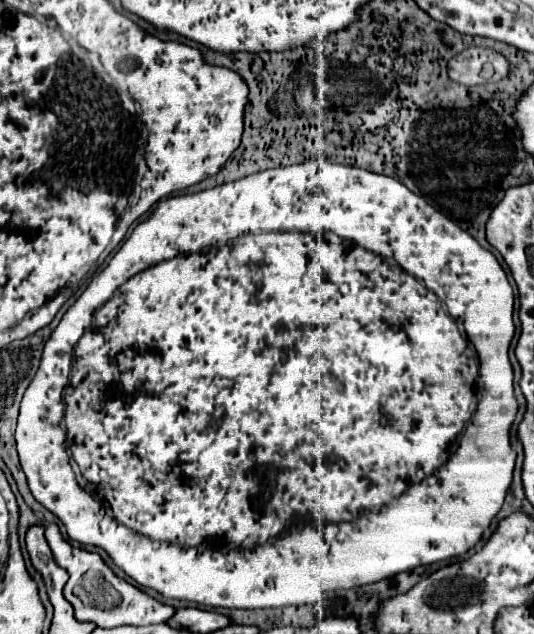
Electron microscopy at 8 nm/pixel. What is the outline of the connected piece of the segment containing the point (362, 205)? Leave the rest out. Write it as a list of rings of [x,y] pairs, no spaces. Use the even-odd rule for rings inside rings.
[[[308,160],[308,162],[302,162],[302,164],[294,164],[294,166],[284,166],[284,168],[272,168],[272,170],[264,170],[264,172],[258,172],[258,174],[252,174],[252,176],[246,176],[246,178],[240,178],[240,180],[236,180],[236,182],[228,182],[228,184],[222,184],[222,186],[216,186],[216,188],[212,188],[212,190],[204,190],[204,192],[198,192],[198,194],[186,194],[186,196],[174,196],[174,198],[168,198],[168,200],[162,200],[162,202],[160,202],[160,204],[158,204],[158,206],[156,206],[156,210],[154,210],[154,212],[152,212],[152,216],[150,216],[150,218],[146,218],[146,220],[144,220],[144,222],[140,222],[140,224],[138,224],[138,226],[136,226],[136,228],[134,228],[134,230],[132,230],[132,234],[130,234],[130,238],[128,238],[128,240],[126,240],[126,242],[124,242],[124,244],[122,244],[122,248],[120,248],[120,250],[118,250],[118,252],[116,252],[116,254],[114,254],[114,258],[112,258],[112,260],[110,260],[110,264],[108,264],[108,266],[106,266],[106,268],[104,268],[104,270],[102,270],[102,272],[100,272],[100,274],[98,274],[98,276],[96,276],[96,278],[94,278],[94,280],[92,280],[92,282],[90,282],[90,284],[88,284],[88,288],[86,288],[86,290],[84,290],[84,292],[82,292],[82,296],[80,296],[80,298],[78,298],[78,300],[76,300],[76,302],[74,302],[74,304],[72,304],[72,306],[70,306],[70,308],[68,308],[68,312],[66,312],[66,314],[64,314],[64,316],[62,316],[62,320],[60,320],[60,324],[58,324],[58,326],[56,326],[56,330],[54,330],[54,332],[52,332],[52,336],[50,336],[50,338],[48,338],[48,342],[46,342],[46,346],[44,346],[44,352],[42,352],[42,360],[40,360],[40,368],[38,368],[38,372],[36,372],[36,376],[34,376],[34,380],[32,380],[32,382],[30,382],[30,386],[28,386],[28,388],[26,388],[26,394],[24,394],[24,398],[22,398],[22,406],[20,406],[20,416],[18,416],[18,428],[16,428],[16,444],[18,444],[18,454],[20,454],[20,464],[22,464],[22,470],[24,470],[24,474],[26,474],[26,478],[28,478],[28,486],[30,486],[30,492],[32,492],[32,494],[34,494],[34,498],[36,498],[36,500],[38,500],[38,502],[40,502],[40,504],[42,504],[42,506],[46,506],[46,508],[48,508],[48,510],[50,510],[50,512],[52,512],[52,514],[56,514],[56,516],[58,516],[58,518],[60,518],[60,520],[62,520],[62,522],[64,522],[64,526],[66,526],[66,532],[68,532],[68,536],[70,536],[70,538],[72,538],[72,540],[76,540],[76,542],[80,542],[80,544],[86,544],[86,546],[96,546],[96,548],[102,548],[102,550],[106,550],[106,552],[108,552],[108,556],[110,556],[110,558],[112,558],[112,560],[114,560],[114,564],[116,564],[116,566],[118,566],[118,568],[122,568],[122,570],[124,570],[124,572],[126,572],[126,574],[128,574],[128,576],[130,576],[130,578],[134,578],[134,580],[136,580],[136,582],[138,582],[138,584],[142,584],[142,586],[146,586],[146,588],[152,588],[152,590],[156,590],[156,592],[160,592],[160,594],[162,594],[162,596],[166,596],[166,598],[176,598],[176,600],[188,600],[188,602],[196,602],[196,604],[204,604],[204,606],[212,606],[212,608],[278,608],[278,606],[290,606],[290,604],[316,604],[316,602],[320,602],[320,600],[322,600],[322,596],[324,596],[324,594],[326,594],[326,592],[332,592],[332,590],[342,590],[342,588],[356,588],[356,586],[364,586],[364,584],[372,584],[372,582],[378,582],[378,580],[384,580],[384,578],[390,578],[390,576],[396,576],[396,574],[400,574],[400,572],[408,572],[408,570],[414,570],[414,568],[418,568],[418,566],[426,566],[426,564],[434,564],[434,562],[440,562],[440,560],[448,560],[448,558],[454,558],[454,556],[462,556],[462,554],[466,554],[466,552],[468,552],[468,550],[472,550],[472,548],[474,548],[474,546],[476,546],[476,544],[478,544],[478,542],[480,542],[480,538],[482,538],[482,534],[484,534],[484,530],[486,530],[486,528],[488,528],[488,526],[490,526],[490,522],[492,522],[492,518],[494,518],[494,516],[496,516],[496,514],[498,514],[498,512],[500,512],[500,508],[502,508],[502,504],[504,504],[504,498],[506,498],[506,492],[508,492],[508,488],[510,488],[510,484],[512,484],[512,472],[514,472],[514,466],[516,466],[516,452],[514,452],[514,450],[512,450],[512,444],[510,444],[510,428],[512,428],[512,424],[514,424],[514,418],[516,418],[516,412],[518,412],[518,402],[516,402],[516,396],[514,396],[514,370],[512,370],[512,364],[510,364],[510,360],[508,360],[508,348],[510,348],[510,342],[512,342],[512,336],[514,336],[514,322],[512,322],[512,310],[514,310],[514,308],[512,308],[512,306],[514,306],[514,292],[512,292],[512,286],[510,286],[510,282],[508,282],[508,278],[506,278],[506,272],[504,272],[504,270],[502,270],[502,266],[500,266],[500,264],[498,264],[498,260],[496,260],[496,256],[494,256],[494,254],[492,254],[492,252],[488,252],[488,250],[484,250],[484,248],[482,248],[482,246],[480,246],[480,244],[478,244],[478,242],[476,242],[476,240],[474,240],[474,238],[472,238],[472,236],[470,236],[470,234],[468,234],[468,232],[464,232],[464,230],[462,230],[462,228],[460,228],[460,226],[456,226],[456,224],[454,224],[454,222],[452,222],[452,220],[448,220],[448,216],[444,216],[444,214],[442,214],[442,212],[438,212],[438,210],[436,210],[436,208],[434,208],[434,206],[430,206],[430,204],[428,204],[428,202],[426,202],[426,200],[424,200],[424,198],[420,198],[420,196],[416,196],[416,194],[414,194],[414,192],[410,192],[410,190],[408,190],[408,188],[406,188],[406,186],[404,186],[404,184],[402,184],[402,182],[400,182],[400,180],[396,180],[396,178],[390,178],[390,176],[382,176],[382,174],[374,174],[374,172],[368,172],[368,170],[360,170],[360,168],[354,168],[354,166],[342,166],[342,164],[330,164],[330,162],[326,162],[326,160]],[[388,250],[392,250],[392,258],[394,258],[394,260],[396,260],[396,262],[398,262],[398,264],[392,264],[392,260],[384,260],[384,258],[388,258]],[[444,304],[450,304],[450,316],[448,316],[448,310],[446,310],[446,308],[444,308]],[[452,318],[454,318],[454,320],[462,320],[462,324],[464,324],[464,330],[466,330],[466,338],[468,338],[468,340],[470,340],[470,342],[472,342],[472,344],[474,344],[474,348],[476,348],[476,352],[474,352],[474,348],[472,348],[472,344],[468,344],[468,340],[466,340],[466,338],[464,338],[464,336],[462,336],[462,334],[460,334],[460,330],[458,330],[458,326],[456,326],[456,322],[454,322],[454,320],[452,320]],[[466,422],[468,422],[468,426],[466,426],[466,430],[464,430],[464,436],[462,436],[462,438],[460,438],[460,446],[458,446],[458,450],[456,450],[456,452],[454,452],[454,454],[452,454],[452,456],[450,456],[450,460],[448,460],[448,448],[450,448],[450,446],[452,446],[452,444],[454,444],[454,442],[456,442],[456,438],[458,438],[458,434],[460,434],[460,432],[462,432],[462,428],[464,428],[464,424],[466,424]],[[64,434],[66,434],[66,444],[68,444],[68,450],[70,450],[70,456],[72,456],[72,458],[74,458],[74,460],[76,460],[76,464],[78,464],[78,466],[80,466],[80,470],[82,470],[82,476],[84,476],[84,480],[86,480],[86,486],[84,486],[84,488],[88,488],[88,490],[90,490],[90,492],[94,492],[94,494],[96,494],[96,498],[98,498],[98,500],[102,500],[102,502],[104,502],[104,504],[108,504],[108,508],[112,508],[112,510],[110,510],[110,512],[112,512],[112,516],[106,516],[106,512],[102,512],[102,502],[98,502],[98,500],[96,500],[96,498],[94,498],[94,496],[92,496],[92,494],[88,494],[88,492],[86,492],[86,490],[84,490],[84,488],[82,488],[82,486],[80,486],[80,484],[78,484],[78,480],[76,480],[76,476],[74,476],[74,472],[72,472],[72,466],[70,466],[70,456],[68,456],[68,452],[66,452],[66,448],[64,448]],[[376,506],[377,506],[377,512],[368,512],[368,514],[364,514],[364,516],[360,516],[360,518],[356,518],[356,516],[358,516],[358,514],[360,514],[360,512],[362,512],[362,510],[370,510],[370,508],[376,508]],[[318,514],[322,514],[322,516],[324,516],[324,518],[326,518],[326,520],[328,520],[328,522],[342,522],[342,523],[339,523],[339,524],[338,524],[338,523],[332,523],[332,524],[329,524],[329,523],[327,523],[327,524],[328,524],[328,525],[326,525],[326,524],[325,524],[325,525],[323,525],[323,526],[322,526],[322,528],[318,528],[318,526],[315,526],[315,525],[314,525],[314,524],[309,524],[309,525],[306,525],[306,526],[305,526],[305,527],[304,527],[304,528],[303,528],[303,529],[302,529],[302,530],[301,530],[301,531],[300,531],[300,532],[296,532],[296,530],[298,530],[298,528],[302,528],[302,522],[312,522],[312,518],[314,518],[314,516],[318,516]],[[154,540],[166,540],[166,542],[172,542],[172,544],[178,544],[178,546],[172,546],[172,544],[156,544],[156,542],[154,542]]]

